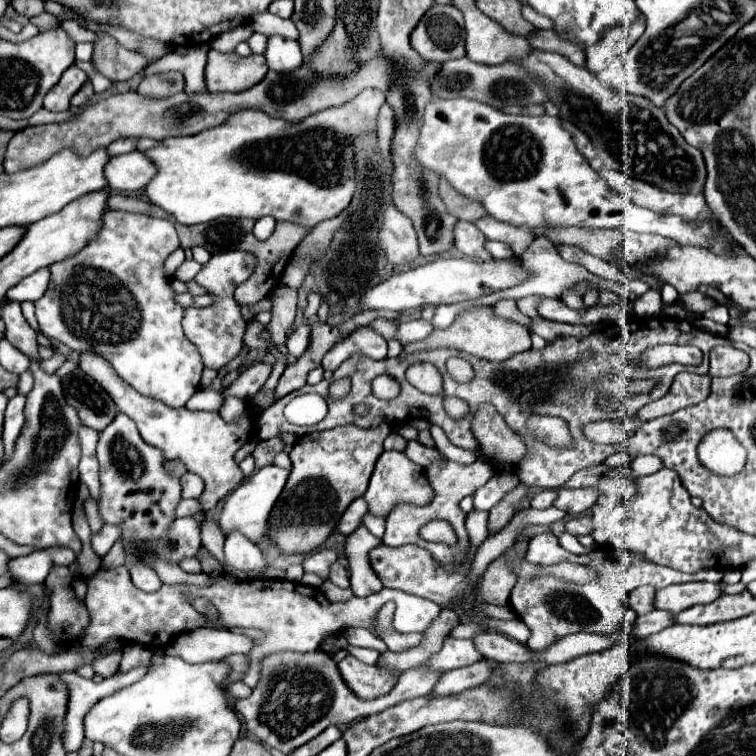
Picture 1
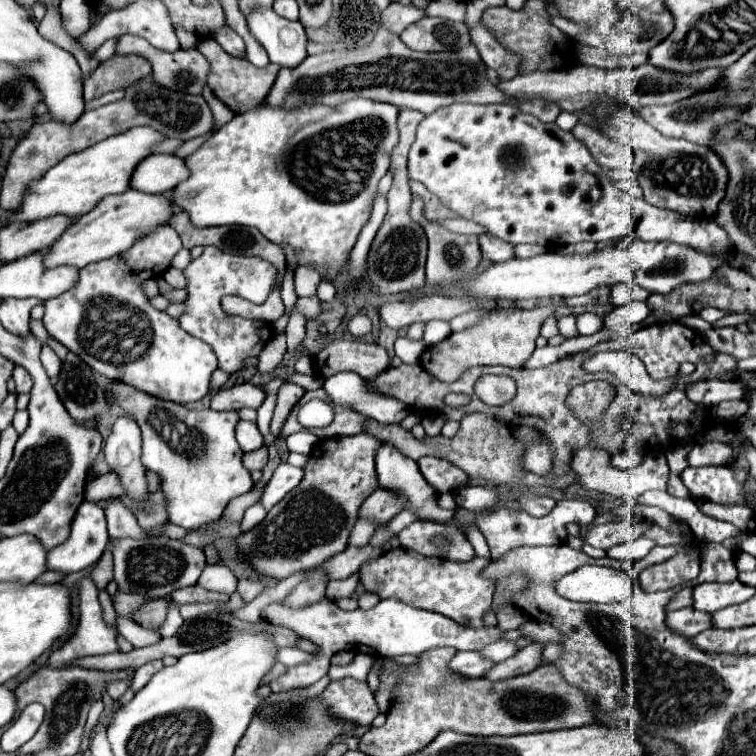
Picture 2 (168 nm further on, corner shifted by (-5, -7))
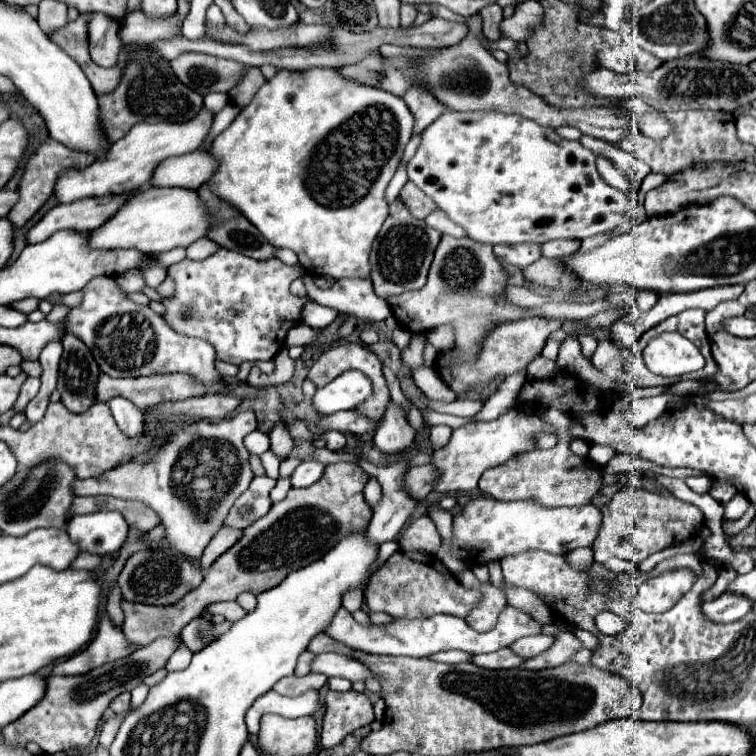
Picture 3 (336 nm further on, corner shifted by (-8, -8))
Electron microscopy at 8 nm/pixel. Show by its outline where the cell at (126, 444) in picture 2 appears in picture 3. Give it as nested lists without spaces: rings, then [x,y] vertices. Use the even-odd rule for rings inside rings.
[[[115,397],[111,401],[107,401],[119,429],[127,435],[127,437],[137,437],[139,433],[143,433],[143,411],[135,405],[131,405],[127,399],[123,397]]]

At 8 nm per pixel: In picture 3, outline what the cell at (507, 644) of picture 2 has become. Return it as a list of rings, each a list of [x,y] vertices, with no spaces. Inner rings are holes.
[[[529,635],[529,637],[521,637],[511,645],[511,651],[523,659],[535,657],[539,653],[543,653],[545,649],[549,649],[553,643],[553,635]]]

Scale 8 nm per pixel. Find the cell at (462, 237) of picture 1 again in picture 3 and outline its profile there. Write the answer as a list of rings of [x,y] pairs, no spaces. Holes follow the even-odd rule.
[[[523,243],[523,245],[493,245],[493,253],[497,259],[507,261],[509,265],[515,265],[519,269],[529,267],[541,257],[539,245],[535,243]]]

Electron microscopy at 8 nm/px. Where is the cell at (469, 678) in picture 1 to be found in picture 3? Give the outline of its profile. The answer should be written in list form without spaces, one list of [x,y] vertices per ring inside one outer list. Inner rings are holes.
[[[563,631],[555,635],[555,643],[543,651],[541,655],[535,655],[531,659],[527,659],[521,669],[529,669],[529,671],[539,671],[539,669],[547,669],[547,667],[557,667],[563,665],[567,661],[571,661],[571,655],[581,647],[581,643],[575,639],[573,633]]]

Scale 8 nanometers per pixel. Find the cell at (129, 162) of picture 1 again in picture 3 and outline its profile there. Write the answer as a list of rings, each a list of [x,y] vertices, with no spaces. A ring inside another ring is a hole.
[[[193,151],[179,157],[169,157],[153,171],[153,187],[183,187],[199,189],[215,171],[215,159],[207,151]]]

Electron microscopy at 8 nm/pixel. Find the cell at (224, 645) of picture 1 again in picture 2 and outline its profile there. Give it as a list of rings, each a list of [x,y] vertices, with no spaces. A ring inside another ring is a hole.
[[[280,648],[278,650],[278,662],[286,664],[286,666],[298,666],[298,664],[304,664],[308,662],[312,656],[304,650],[298,650],[298,648]]]

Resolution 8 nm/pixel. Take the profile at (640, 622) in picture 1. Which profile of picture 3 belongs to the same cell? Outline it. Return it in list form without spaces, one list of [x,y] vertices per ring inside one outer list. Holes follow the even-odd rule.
[[[721,595],[701,605],[703,615],[713,623],[733,623],[751,611],[747,599],[735,599],[735,595]]]

